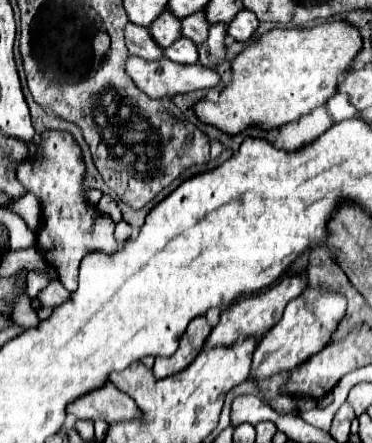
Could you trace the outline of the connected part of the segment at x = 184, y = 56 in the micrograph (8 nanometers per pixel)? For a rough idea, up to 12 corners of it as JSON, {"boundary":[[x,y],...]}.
{"boundary":[[181,37],[167,47],[167,59],[175,63],[197,63],[197,45]]}

